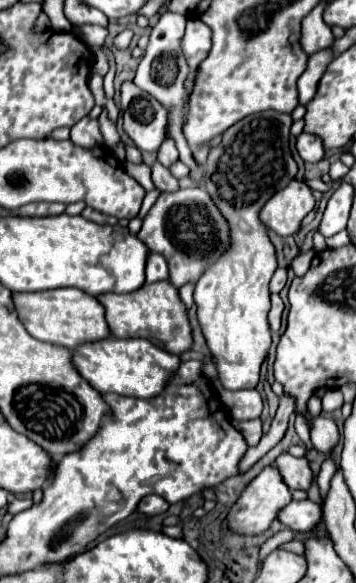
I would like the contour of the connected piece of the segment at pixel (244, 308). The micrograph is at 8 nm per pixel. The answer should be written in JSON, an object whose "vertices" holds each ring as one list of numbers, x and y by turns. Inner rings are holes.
{"vertices":[[284,112,246,116,222,134,222,142,210,150,206,162,204,184,218,210,222,210,222,216,226,216,230,248,200,276,194,302,198,306,198,322,216,358,220,382,226,390,254,388,258,384,260,364,272,342,266,320,270,310,268,282,278,262,268,228,258,214,278,192,278,186,288,186,298,172,298,164,290,152,290,126,292,116]]}

